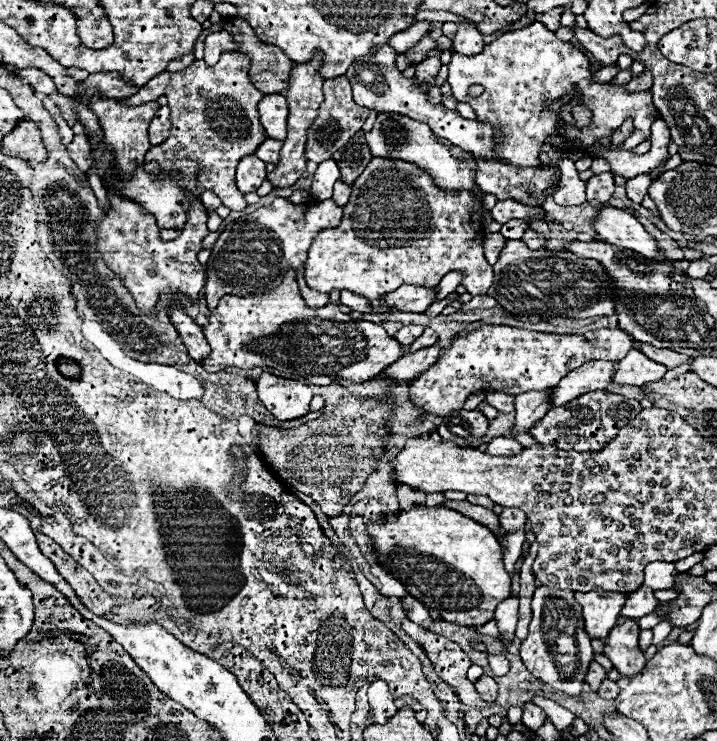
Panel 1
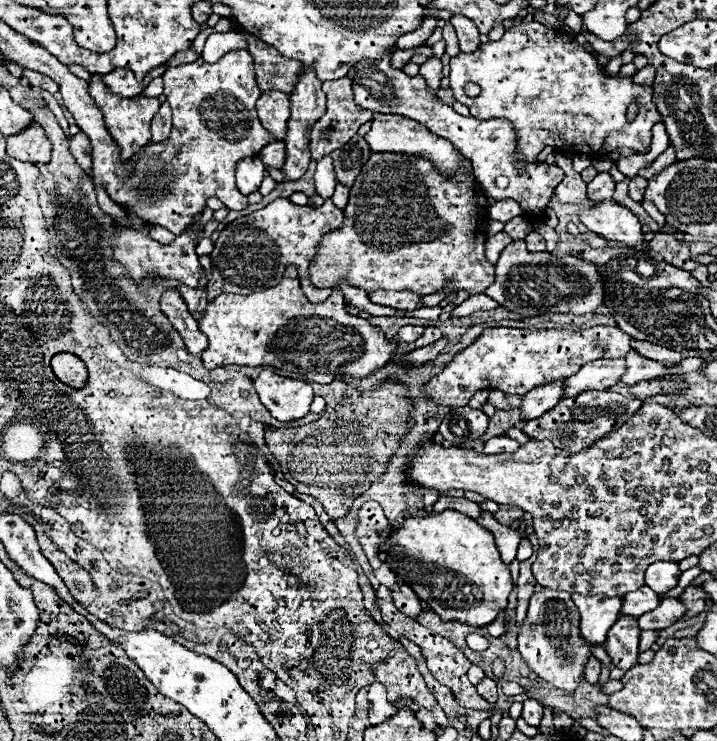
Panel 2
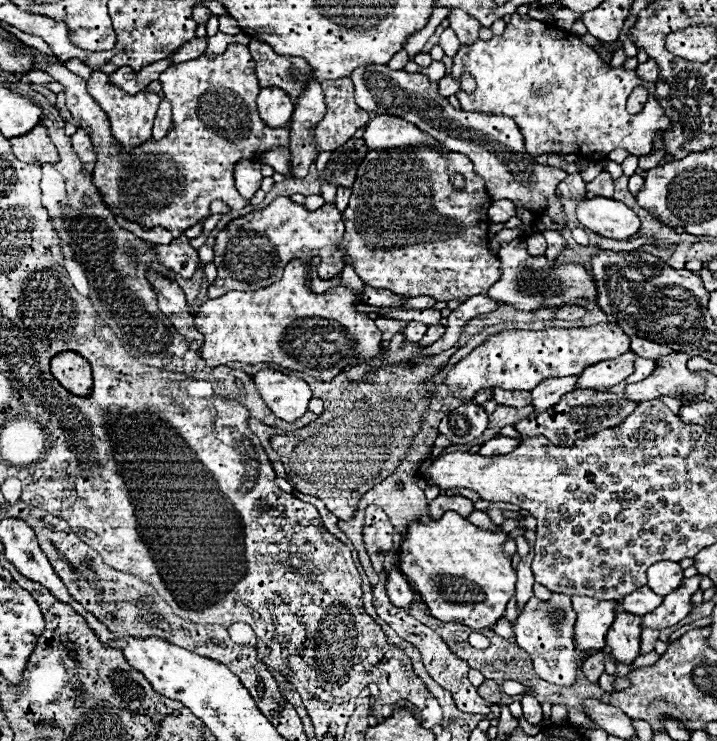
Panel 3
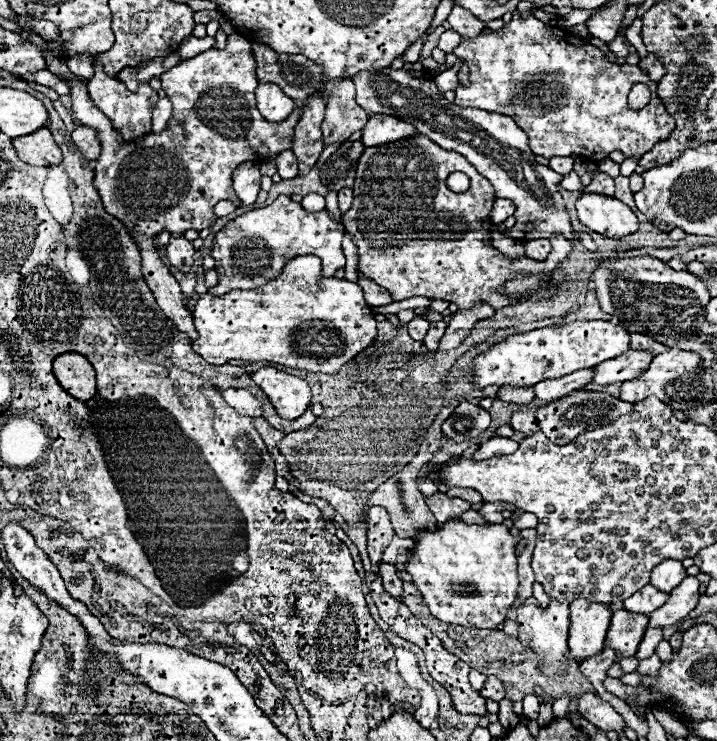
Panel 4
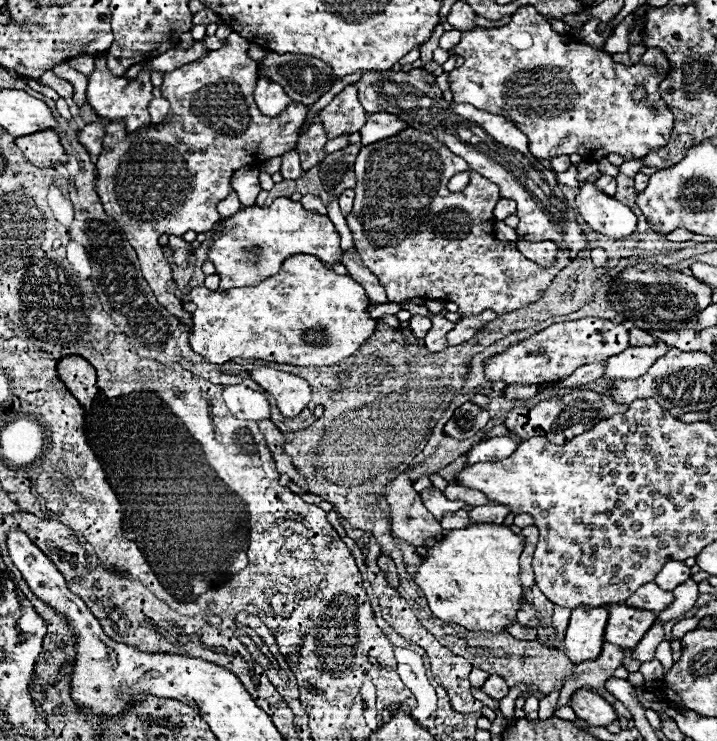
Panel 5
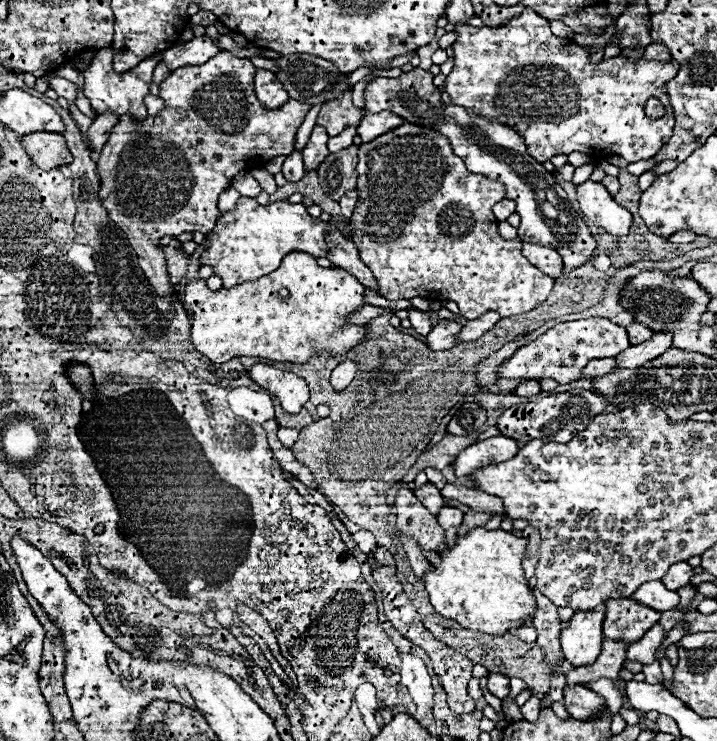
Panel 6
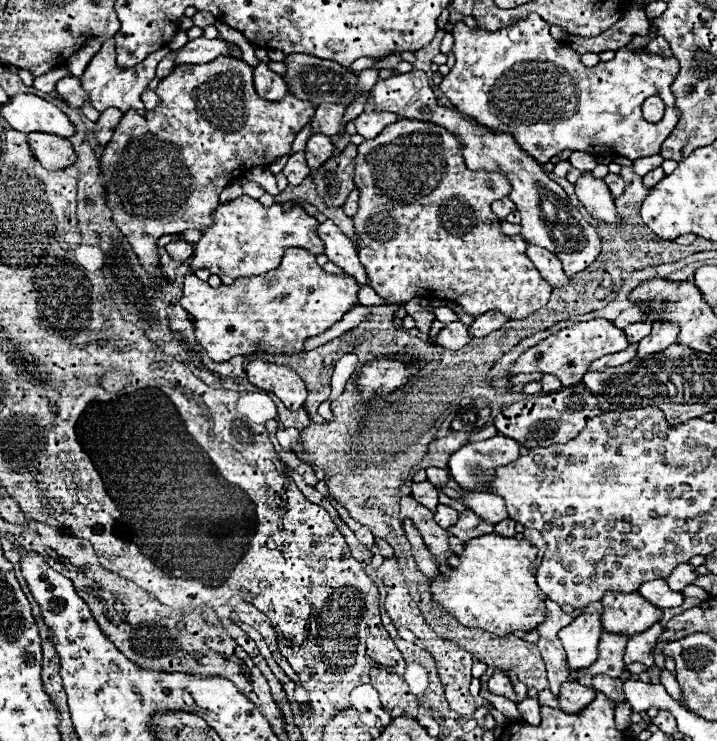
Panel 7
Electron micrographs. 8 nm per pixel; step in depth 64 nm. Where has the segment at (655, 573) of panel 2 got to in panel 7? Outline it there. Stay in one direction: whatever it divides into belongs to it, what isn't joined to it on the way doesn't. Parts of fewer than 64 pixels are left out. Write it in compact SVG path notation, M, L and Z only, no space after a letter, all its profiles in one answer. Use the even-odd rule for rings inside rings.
M680 564L680 566L676 566L676 568L672 570L672 574L666 578L666 582L668 582L668 586L670 586L672 590L680 592L680 590L684 590L688 584L692 584L696 578L698 578L698 574L696 574L694 566L690 566L690 564Z

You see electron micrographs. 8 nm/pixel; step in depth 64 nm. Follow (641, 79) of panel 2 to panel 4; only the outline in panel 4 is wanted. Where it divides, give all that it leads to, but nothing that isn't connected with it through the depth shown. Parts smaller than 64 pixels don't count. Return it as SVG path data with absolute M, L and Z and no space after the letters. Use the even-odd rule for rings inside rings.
M648 54L646 58L642 58L638 68L644 70L654 82L658 82L664 76L664 66L660 66L660 62L658 62L658 58L654 54Z

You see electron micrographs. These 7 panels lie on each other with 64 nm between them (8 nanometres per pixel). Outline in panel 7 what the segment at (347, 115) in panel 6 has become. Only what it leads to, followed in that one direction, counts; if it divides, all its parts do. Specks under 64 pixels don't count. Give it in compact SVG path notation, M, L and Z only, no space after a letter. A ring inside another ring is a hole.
M320 104L312 118L312 134L318 134L318 132L328 136L338 134L344 124L346 108L348 106L344 104Z

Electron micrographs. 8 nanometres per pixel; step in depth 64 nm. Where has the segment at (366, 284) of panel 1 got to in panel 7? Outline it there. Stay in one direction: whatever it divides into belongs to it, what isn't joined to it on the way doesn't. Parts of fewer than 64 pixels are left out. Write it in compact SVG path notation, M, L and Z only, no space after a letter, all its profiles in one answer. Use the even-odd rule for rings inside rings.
M406 118L390 124L376 138L358 146L354 182L360 190L358 212L352 218L358 256L368 272L370 286L384 300L454 300L466 314L474 318L492 308L508 314L508 318L526 318L548 302L552 286L544 282L540 272L528 260L528 242L524 242L520 236L504 236L500 232L500 220L490 210L494 200L510 194L510 182L502 174L468 170L464 158L460 156L460 142L444 128L432 126L428 122L412 122ZM486 182L492 186L486 188ZM508 274L524 274L524 278L520 278L520 288L526 288L518 290L516 286L510 286L512 280L504 280Z

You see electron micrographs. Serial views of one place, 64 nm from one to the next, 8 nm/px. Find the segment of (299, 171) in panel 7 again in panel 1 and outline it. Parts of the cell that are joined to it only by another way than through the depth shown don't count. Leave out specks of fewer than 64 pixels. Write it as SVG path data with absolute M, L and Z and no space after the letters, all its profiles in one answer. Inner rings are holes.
M266 138L258 148L256 148L256 156L260 160L264 160L266 164L276 164L278 162L278 156L280 156L280 148L282 148L282 142L278 140L272 140L272 138Z

